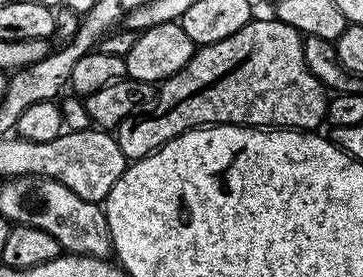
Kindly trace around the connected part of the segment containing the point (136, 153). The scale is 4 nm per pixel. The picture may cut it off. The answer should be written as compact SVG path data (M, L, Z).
M252 19L244 27L240 27L236 35L228 35L228 39L220 39L220 43L195 48L190 62L179 73L161 82L158 98L149 110L133 113L128 119L124 119L124 123L118 125L116 136L120 143L120 151L124 151L127 162L133 163L152 155L157 149L168 144L173 137L179 137L189 129L208 125L317 130L317 125L326 121L328 90L319 83L316 75L312 75L312 71L308 71L308 63L304 63L302 34L276 19L269 20Z

